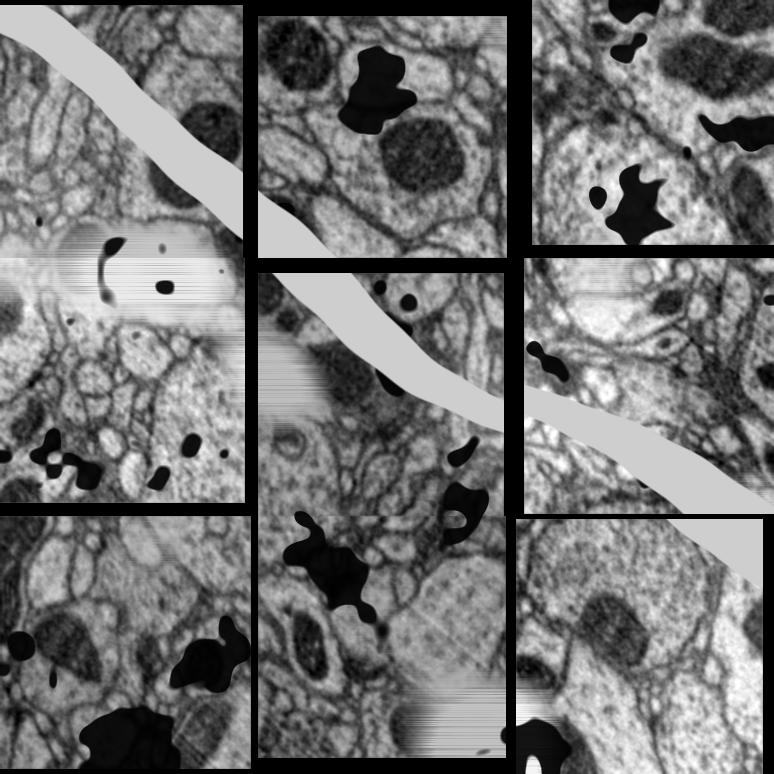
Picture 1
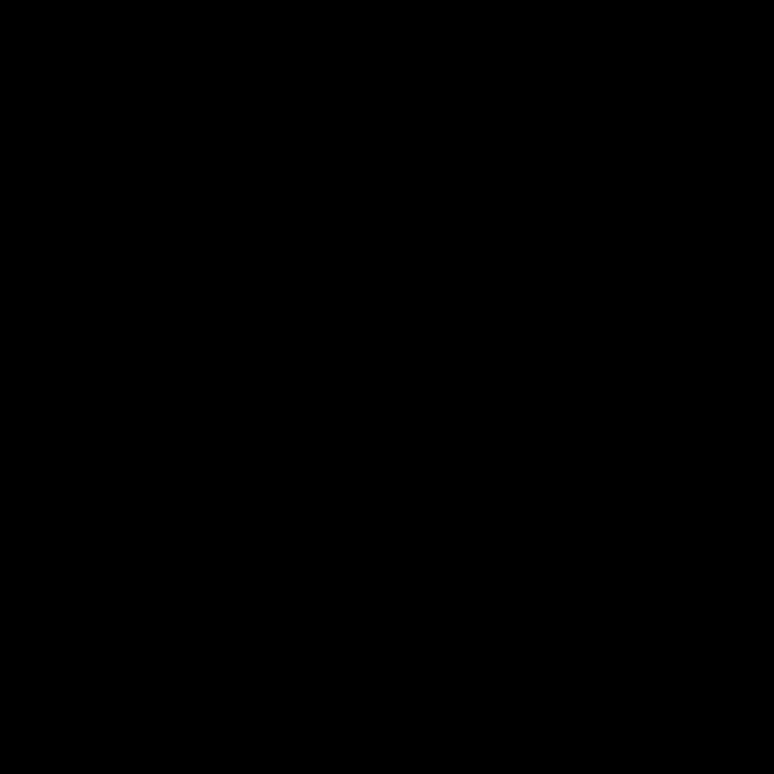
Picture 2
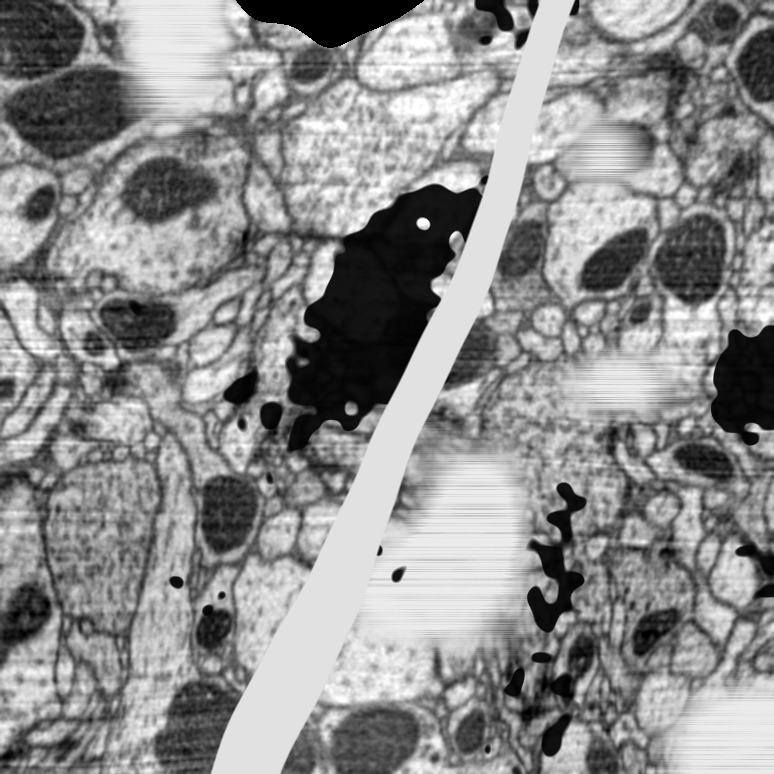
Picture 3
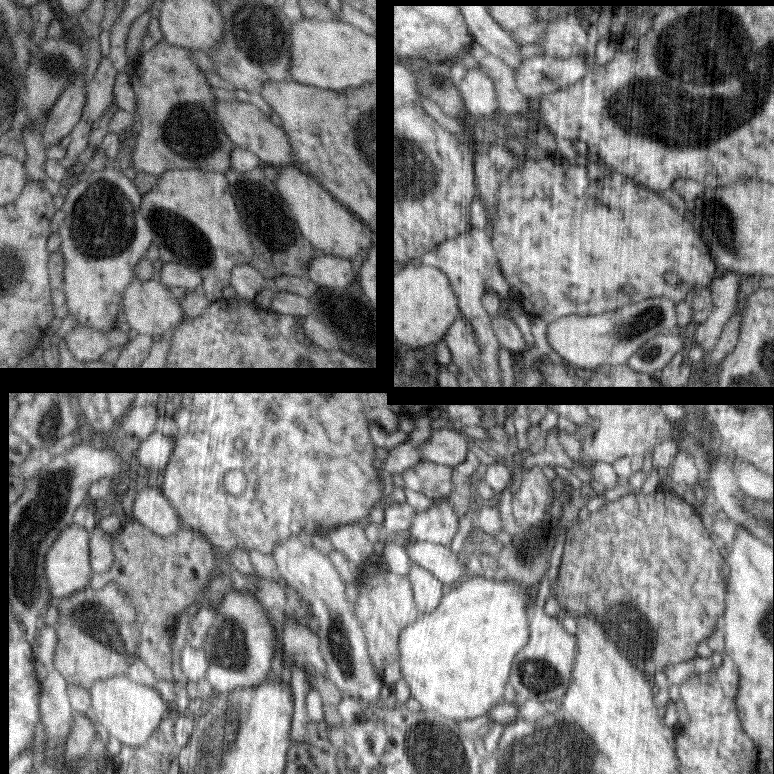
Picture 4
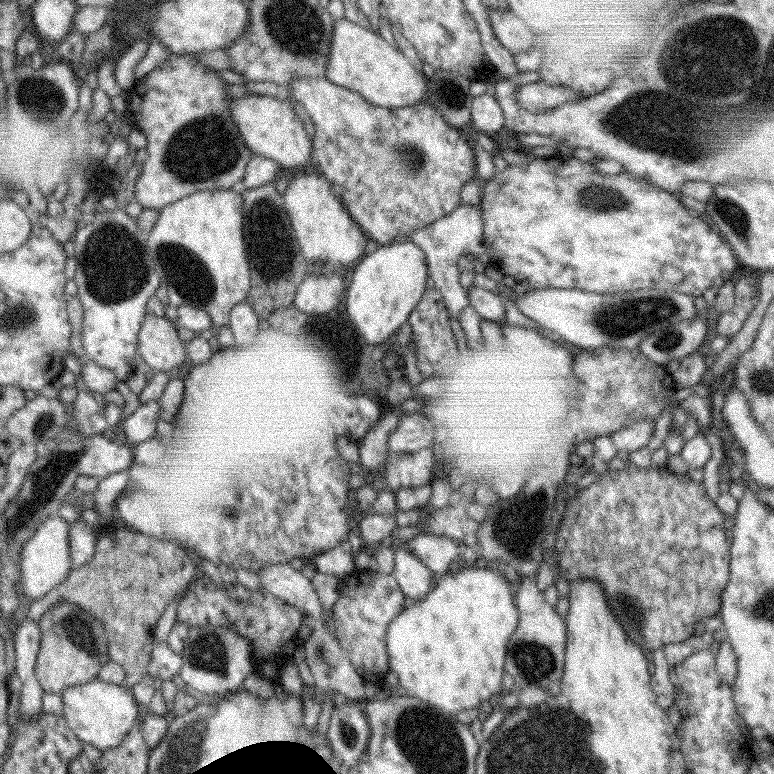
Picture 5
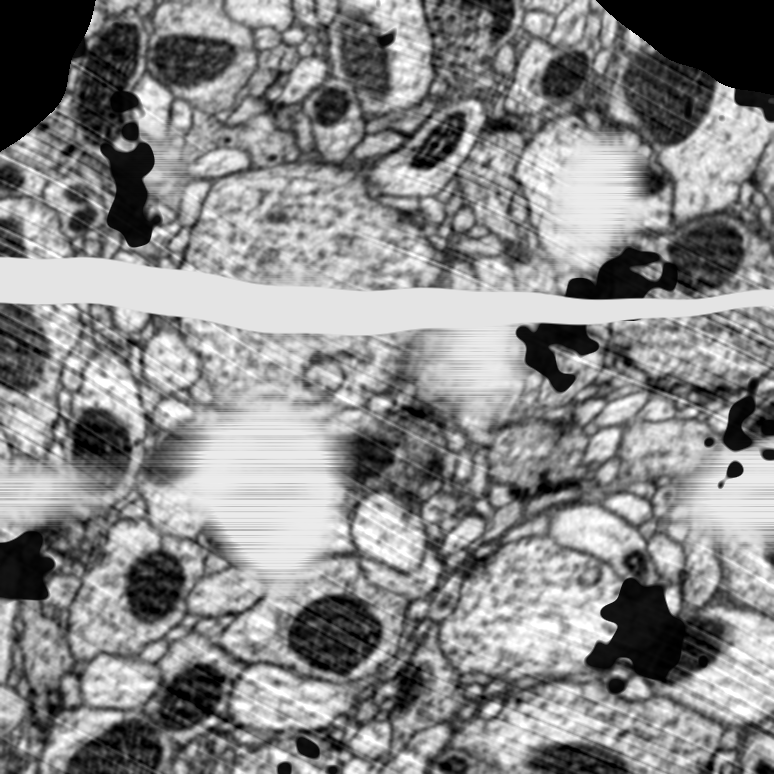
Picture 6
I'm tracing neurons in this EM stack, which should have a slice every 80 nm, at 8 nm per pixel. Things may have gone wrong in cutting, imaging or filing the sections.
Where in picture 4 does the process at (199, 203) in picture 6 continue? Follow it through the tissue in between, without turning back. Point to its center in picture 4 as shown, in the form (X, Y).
(154, 453)

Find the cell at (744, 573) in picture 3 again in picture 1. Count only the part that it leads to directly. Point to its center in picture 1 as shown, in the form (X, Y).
(49, 576)

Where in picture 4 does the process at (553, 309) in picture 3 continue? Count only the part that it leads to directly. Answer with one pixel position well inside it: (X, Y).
(247, 281)

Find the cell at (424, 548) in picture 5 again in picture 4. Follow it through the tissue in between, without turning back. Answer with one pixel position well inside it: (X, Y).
(441, 560)

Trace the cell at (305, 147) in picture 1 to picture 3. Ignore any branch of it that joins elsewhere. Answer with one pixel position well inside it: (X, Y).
(551, 129)

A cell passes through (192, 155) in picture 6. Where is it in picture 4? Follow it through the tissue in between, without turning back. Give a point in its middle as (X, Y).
(160, 579)

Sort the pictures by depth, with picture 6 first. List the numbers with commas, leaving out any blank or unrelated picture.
6, 1, 4, 5, 3

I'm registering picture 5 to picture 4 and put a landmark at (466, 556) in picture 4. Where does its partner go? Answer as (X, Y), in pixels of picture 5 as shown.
(455, 543)

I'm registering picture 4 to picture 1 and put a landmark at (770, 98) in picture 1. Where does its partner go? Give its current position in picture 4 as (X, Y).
(737, 142)

